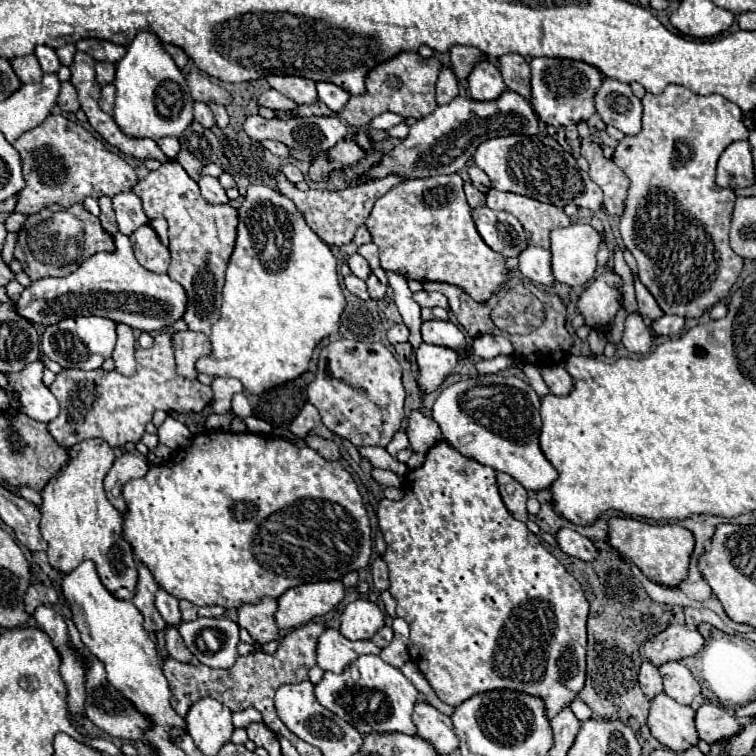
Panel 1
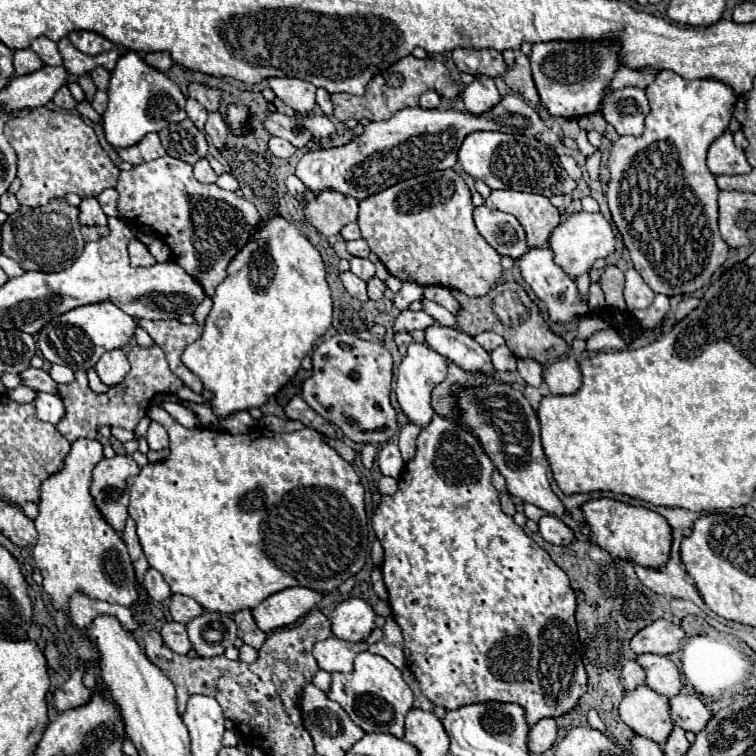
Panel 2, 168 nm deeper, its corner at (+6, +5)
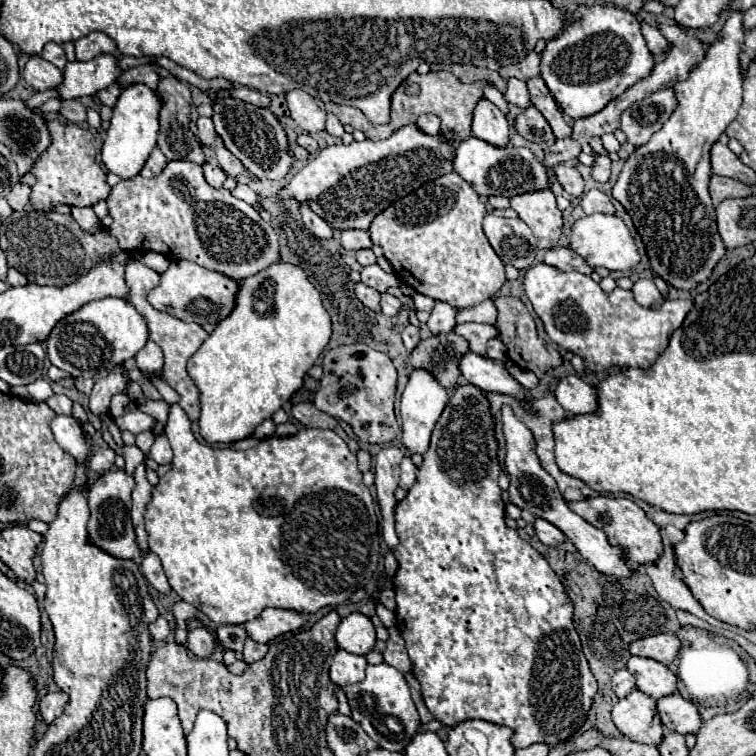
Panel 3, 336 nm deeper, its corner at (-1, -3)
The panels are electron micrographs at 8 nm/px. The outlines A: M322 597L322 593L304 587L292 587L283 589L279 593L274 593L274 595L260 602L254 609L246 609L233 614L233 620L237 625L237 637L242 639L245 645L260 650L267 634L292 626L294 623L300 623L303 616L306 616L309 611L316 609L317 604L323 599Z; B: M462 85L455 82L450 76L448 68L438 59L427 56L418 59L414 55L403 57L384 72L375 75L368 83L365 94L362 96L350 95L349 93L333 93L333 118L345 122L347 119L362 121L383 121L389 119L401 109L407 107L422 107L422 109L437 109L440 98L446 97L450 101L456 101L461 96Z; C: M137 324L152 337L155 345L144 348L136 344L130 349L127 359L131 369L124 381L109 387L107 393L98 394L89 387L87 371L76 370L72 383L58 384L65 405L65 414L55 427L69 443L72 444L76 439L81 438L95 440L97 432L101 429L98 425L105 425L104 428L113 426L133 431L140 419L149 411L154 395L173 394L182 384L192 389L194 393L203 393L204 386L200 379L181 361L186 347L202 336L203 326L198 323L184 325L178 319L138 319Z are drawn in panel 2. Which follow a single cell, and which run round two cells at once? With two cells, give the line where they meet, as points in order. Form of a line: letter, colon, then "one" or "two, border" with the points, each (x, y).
A: two, border (251, 610), (251, 616), (255, 624), (267, 633)
B: two, border (441, 96), (434, 89), (428, 89), (419, 98), (419, 105)
C: two, border (155, 345), (164, 353), (170, 370), (183, 383)

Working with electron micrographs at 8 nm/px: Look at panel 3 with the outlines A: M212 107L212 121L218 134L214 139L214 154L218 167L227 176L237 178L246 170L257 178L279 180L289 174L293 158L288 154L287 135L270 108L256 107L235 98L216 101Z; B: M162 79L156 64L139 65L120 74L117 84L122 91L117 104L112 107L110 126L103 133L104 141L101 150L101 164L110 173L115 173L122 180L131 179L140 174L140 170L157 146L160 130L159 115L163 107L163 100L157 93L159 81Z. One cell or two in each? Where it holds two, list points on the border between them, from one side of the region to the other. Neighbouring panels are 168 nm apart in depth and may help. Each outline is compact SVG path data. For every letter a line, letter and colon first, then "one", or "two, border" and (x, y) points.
A: two, border (218, 134), (224, 145), (246, 169)
B: two, border (122, 88), (127, 84), (142, 82), (156, 90)

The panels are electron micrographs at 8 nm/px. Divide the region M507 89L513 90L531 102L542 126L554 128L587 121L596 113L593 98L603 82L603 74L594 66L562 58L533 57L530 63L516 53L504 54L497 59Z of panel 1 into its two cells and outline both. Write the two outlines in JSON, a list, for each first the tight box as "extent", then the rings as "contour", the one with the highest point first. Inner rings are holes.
[{"extent":[497,53,531,100],"contour":[[[516,53],[504,54],[497,59],[500,73],[507,89],[513,90],[529,100],[531,97],[531,69],[523,56]]]},{"extent":[529,57,603,128],"contour":[[[533,57],[531,69],[531,97],[529,102],[542,126],[554,128],[568,127],[571,124],[587,121],[596,113],[593,98],[603,82],[603,74],[594,66],[562,58]]]}]

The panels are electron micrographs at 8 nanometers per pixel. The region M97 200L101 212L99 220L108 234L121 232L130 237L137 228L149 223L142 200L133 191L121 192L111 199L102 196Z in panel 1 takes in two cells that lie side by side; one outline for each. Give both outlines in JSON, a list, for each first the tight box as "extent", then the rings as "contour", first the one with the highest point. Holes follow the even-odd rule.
[{"extent":[111,192,149,237],"contour":[[[121,192],[111,199],[116,214],[118,231],[122,234],[130,237],[137,228],[149,223],[149,219],[143,210],[142,200],[135,192]]]},{"extent":[97,196,119,234],"contour":[[[102,196],[97,198],[97,200],[101,212],[99,220],[102,223],[102,227],[106,230],[106,232],[108,232],[108,234],[117,234],[119,231],[116,214],[112,206],[112,199],[108,196]]]}]

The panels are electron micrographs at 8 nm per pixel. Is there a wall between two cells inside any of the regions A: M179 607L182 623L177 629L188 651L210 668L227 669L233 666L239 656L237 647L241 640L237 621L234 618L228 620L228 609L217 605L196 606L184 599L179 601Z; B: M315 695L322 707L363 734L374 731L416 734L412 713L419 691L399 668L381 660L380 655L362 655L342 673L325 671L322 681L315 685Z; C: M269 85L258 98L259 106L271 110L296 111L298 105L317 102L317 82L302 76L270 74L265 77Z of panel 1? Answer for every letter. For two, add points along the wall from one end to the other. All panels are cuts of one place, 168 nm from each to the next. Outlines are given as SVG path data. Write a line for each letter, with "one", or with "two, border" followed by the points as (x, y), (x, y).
A: two, border (225, 615), (222, 614), (217, 617), (200, 616), (182, 621)
B: one
C: two, border (269, 87), (271, 86), (280, 91), (298, 104)

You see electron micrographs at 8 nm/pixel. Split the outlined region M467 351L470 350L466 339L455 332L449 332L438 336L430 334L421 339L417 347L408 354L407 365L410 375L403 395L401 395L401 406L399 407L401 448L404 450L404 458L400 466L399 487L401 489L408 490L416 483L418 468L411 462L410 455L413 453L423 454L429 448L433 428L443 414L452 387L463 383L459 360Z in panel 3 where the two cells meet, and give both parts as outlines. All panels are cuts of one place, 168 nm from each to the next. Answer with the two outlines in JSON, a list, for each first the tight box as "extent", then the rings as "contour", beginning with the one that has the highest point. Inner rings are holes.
[{"extent":[407,332,470,391],"contour":[[[455,332],[438,336],[430,334],[428,337],[421,339],[417,347],[408,354],[407,365],[409,369],[422,367],[423,369],[431,370],[431,373],[435,374],[435,378],[438,378],[439,383],[446,387],[448,391],[451,391],[452,387],[463,383],[459,360],[467,351],[470,350],[466,339],[455,334]]]},{"extent":[399,367,450,490],"contour":[[[419,367],[410,369],[408,383],[406,383],[402,394],[399,413],[401,413],[400,437],[404,458],[400,466],[399,487],[408,490],[416,483],[416,473],[418,471],[417,466],[411,462],[410,455],[413,453],[423,454],[429,448],[433,428],[449,401],[450,391],[439,383],[438,378],[435,378],[435,374],[431,373],[431,370]]]}]

